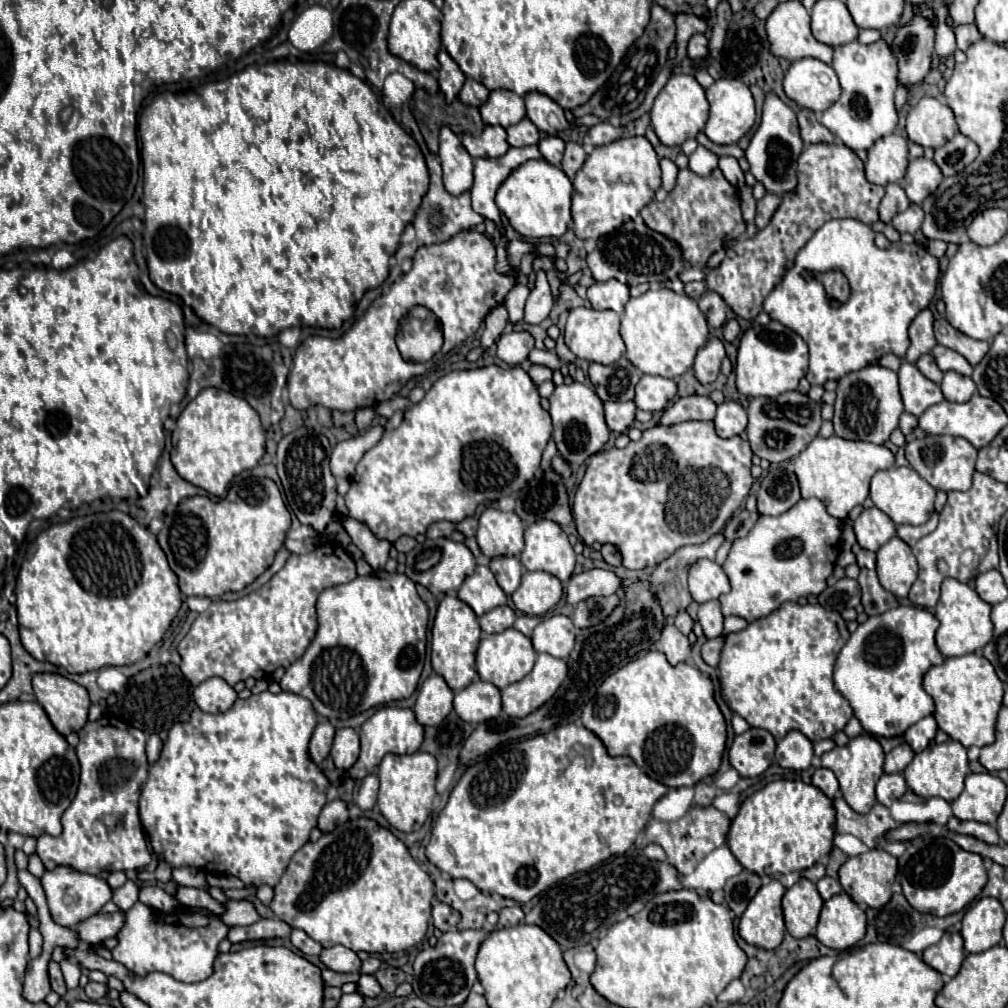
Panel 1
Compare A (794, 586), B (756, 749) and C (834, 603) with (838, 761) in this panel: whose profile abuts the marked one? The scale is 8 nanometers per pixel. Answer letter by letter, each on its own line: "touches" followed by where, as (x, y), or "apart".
A: apart
B: apart
C: apart

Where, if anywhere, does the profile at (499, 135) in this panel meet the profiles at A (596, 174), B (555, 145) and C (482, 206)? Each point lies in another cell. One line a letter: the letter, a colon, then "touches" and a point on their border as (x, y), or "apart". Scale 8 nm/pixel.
A: apart
B: apart
C: touches (493, 157)

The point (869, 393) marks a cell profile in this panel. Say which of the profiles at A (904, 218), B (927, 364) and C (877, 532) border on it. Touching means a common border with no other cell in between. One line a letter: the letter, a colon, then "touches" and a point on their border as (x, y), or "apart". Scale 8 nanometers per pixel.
A: apart
B: apart
C: apart

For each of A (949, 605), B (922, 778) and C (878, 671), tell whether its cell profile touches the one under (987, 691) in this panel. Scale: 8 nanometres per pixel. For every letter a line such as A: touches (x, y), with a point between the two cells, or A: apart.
A: touches (962, 655)
B: touches (959, 742)
C: touches (924, 688)

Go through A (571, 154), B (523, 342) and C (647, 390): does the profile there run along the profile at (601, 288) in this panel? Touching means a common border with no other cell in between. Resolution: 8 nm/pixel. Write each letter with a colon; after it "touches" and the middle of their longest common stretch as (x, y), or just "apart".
A: apart
B: apart
C: apart

